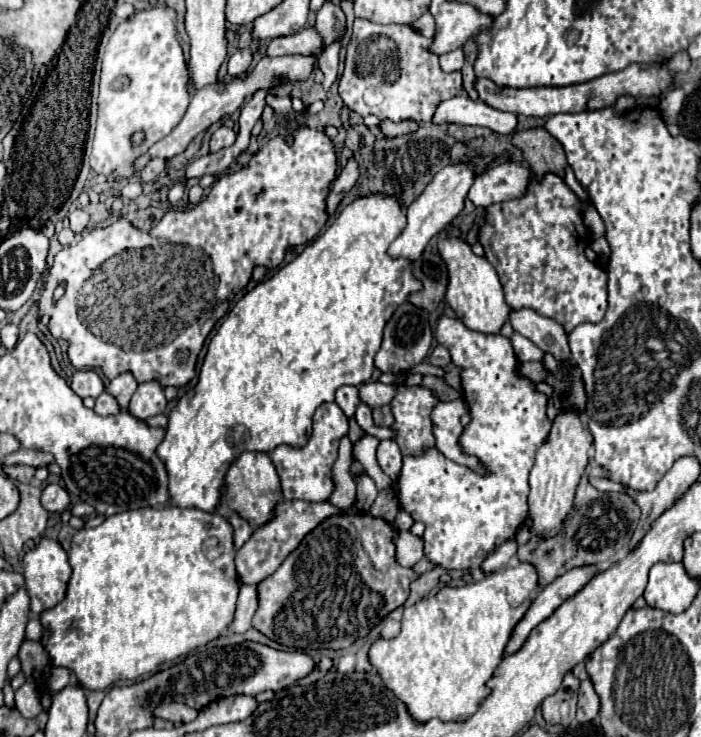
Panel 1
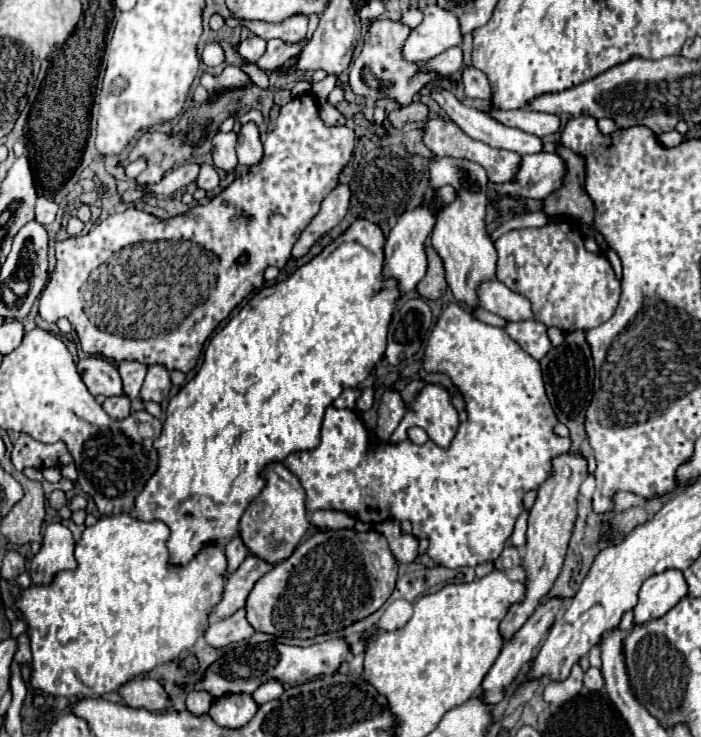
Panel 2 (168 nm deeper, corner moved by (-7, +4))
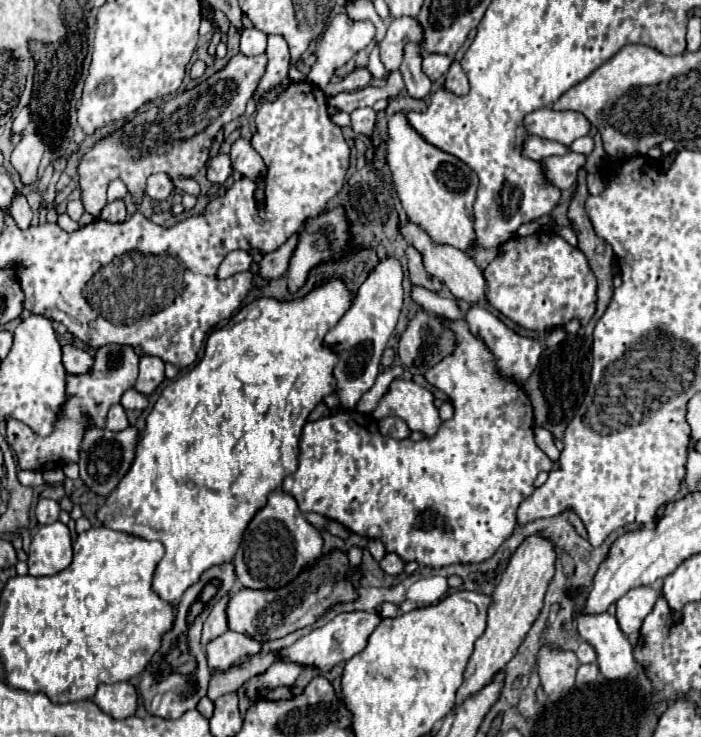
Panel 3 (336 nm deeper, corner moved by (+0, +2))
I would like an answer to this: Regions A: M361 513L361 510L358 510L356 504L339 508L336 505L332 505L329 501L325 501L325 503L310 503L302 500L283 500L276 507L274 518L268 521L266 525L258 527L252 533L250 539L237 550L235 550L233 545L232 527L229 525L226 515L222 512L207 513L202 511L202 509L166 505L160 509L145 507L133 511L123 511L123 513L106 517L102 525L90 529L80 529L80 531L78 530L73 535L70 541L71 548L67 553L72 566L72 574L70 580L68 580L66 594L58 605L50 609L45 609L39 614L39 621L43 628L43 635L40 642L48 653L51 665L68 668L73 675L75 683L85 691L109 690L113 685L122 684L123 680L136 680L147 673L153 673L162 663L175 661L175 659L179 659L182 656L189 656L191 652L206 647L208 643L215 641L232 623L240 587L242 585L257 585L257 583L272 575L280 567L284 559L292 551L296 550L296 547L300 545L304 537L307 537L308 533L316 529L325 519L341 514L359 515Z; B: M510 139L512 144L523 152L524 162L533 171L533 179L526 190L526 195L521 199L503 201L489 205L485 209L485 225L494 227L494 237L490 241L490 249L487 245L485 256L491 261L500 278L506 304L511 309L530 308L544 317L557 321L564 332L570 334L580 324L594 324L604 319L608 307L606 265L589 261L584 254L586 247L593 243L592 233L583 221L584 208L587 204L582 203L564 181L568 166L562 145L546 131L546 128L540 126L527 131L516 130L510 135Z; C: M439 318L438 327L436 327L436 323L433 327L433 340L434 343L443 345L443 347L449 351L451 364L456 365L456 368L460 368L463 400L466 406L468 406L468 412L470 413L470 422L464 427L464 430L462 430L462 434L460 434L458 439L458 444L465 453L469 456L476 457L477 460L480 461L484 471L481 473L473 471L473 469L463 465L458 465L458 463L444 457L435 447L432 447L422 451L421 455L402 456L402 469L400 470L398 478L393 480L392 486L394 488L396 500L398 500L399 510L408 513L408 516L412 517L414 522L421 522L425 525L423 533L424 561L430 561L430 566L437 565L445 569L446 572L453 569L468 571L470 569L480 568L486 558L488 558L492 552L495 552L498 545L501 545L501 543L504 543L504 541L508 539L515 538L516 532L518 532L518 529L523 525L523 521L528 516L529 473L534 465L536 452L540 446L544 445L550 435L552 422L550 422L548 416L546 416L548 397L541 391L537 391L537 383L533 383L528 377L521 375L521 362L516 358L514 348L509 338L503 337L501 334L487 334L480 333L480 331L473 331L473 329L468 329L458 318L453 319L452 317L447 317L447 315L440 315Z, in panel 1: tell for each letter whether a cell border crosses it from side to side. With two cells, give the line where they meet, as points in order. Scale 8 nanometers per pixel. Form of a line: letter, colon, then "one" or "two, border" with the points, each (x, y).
A: two, border (236, 550), (233, 558), (235, 579), (241, 585)
B: two, border (533, 178), (540, 181), (549, 172), (553, 172), (563, 179)
C: one

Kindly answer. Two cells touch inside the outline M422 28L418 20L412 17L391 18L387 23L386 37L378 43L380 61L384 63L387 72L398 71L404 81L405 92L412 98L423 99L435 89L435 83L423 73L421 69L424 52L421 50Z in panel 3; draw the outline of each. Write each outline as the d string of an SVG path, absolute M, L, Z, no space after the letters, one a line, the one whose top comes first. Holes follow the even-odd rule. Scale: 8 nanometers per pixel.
M412 17L391 18L387 23L386 37L378 43L380 49L380 61L384 63L387 72L393 72L400 68L404 54L404 44L414 42L421 46L422 28L418 20Z
M414 42L404 44L402 64L397 70L405 85L405 92L412 98L423 99L435 89L435 83L421 69L424 52Z

